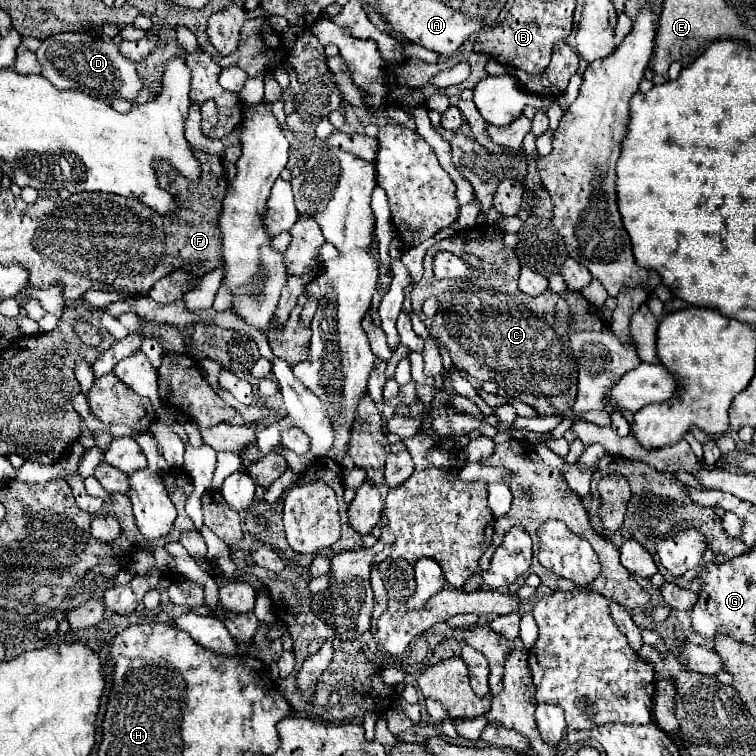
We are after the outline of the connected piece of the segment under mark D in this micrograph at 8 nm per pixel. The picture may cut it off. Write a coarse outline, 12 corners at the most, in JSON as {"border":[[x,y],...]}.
{"border":[[88,32],[42,40],[42,76],[106,104],[142,82],[112,40]]}

